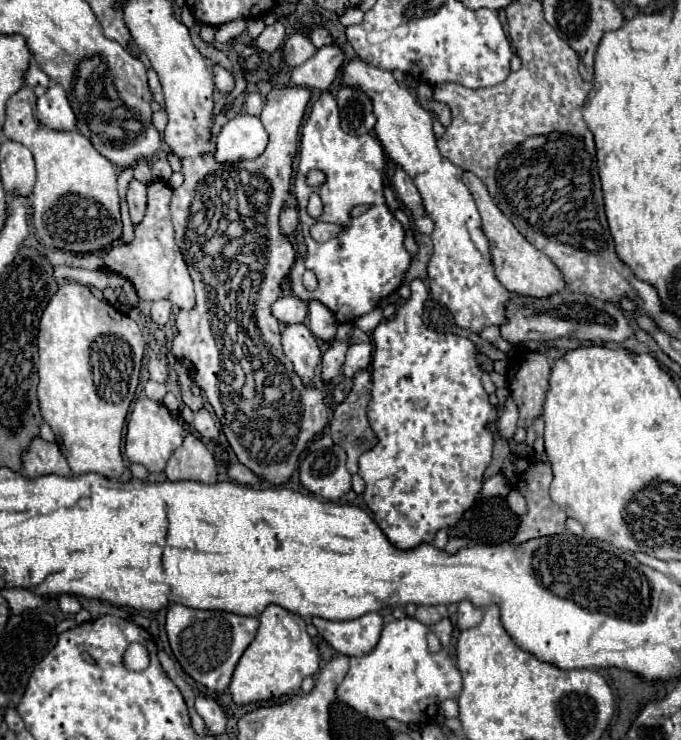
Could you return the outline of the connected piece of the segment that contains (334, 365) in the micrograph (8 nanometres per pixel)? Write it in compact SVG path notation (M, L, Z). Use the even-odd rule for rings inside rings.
M335 341L335 343L323 353L323 359L321 359L321 379L323 379L323 383L331 383L331 381L341 373L347 347L349 347L347 343Z

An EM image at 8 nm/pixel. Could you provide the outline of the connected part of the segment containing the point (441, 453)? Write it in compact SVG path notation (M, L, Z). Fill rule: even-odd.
M413 279L409 283L409 287L411 287L411 297L405 301L405 305L401 305L399 311L391 319L381 321L379 327L373 331L375 353L373 353L373 371L371 371L371 377L373 377L373 393L371 393L371 401L369 401L369 423L371 423L371 429L375 431L379 443L369 453L363 453L359 457L359 475L365 481L365 493L363 493L365 503L373 511L375 521L379 523L379 527L383 529L383 533L399 549L413 549L419 543L431 543L435 539L435 533L441 527L455 525L461 519L461 515L475 503L475 499L479 495L479 489L481 489L481 483L483 483L481 481L483 479L483 473L485 473L487 465L491 463L493 433L489 429L489 423L491 421L493 423L497 421L497 411L491 407L489 395L485 393L485 389L481 385L481 369L477 365L475 345L469 339L465 339L465 337L449 335L449 333L437 333L437 331L427 329L427 325L421 319L421 315L423 315L423 303L427 299L427 287L425 287L425 283L421 279Z

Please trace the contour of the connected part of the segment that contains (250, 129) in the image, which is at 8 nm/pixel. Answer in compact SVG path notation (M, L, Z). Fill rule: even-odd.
M241 113L229 119L217 135L217 163L257 159L267 147L267 131L259 117Z

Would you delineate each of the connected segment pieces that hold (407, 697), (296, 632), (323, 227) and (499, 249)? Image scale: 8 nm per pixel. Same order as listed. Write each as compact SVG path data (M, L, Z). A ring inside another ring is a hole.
M413 617L387 623L377 647L369 655L351 659L349 673L337 689L337 697L375 721L397 719L401 723L429 723L435 719L439 703L457 699L461 693L461 675L455 669L455 661L449 657L451 633L453 625L449 619L441 619L433 627ZM427 631L437 633L441 641L439 653L427 649Z
M269 605L261 613L259 621L261 623L257 637L239 659L229 685L229 693L237 705L249 705L257 701L279 699L283 695L295 695L301 689L301 681L307 675L315 675L315 671L319 669L319 651L307 635L306 623L302 617L289 613L279 605Z
M317 221L311 226L310 234L317 242L322 243L332 237L338 236L341 230L342 226L340 225Z
M469 171L463 175L463 181L469 187L469 191L473 193L475 203L479 207L479 213L481 213L481 219L483 219L483 231L489 237L489 243L491 243L491 255L493 255L493 265L495 265L495 271L497 271L497 279L503 283L503 287L511 293L523 295L523 297L539 297L539 299L565 291L567 283L563 279L563 273L555 267L555 263L545 253L535 249L515 229L515 225L499 211L495 201L489 197L487 187L483 185L483 181L479 177L475 177L473 173L469 173Z

